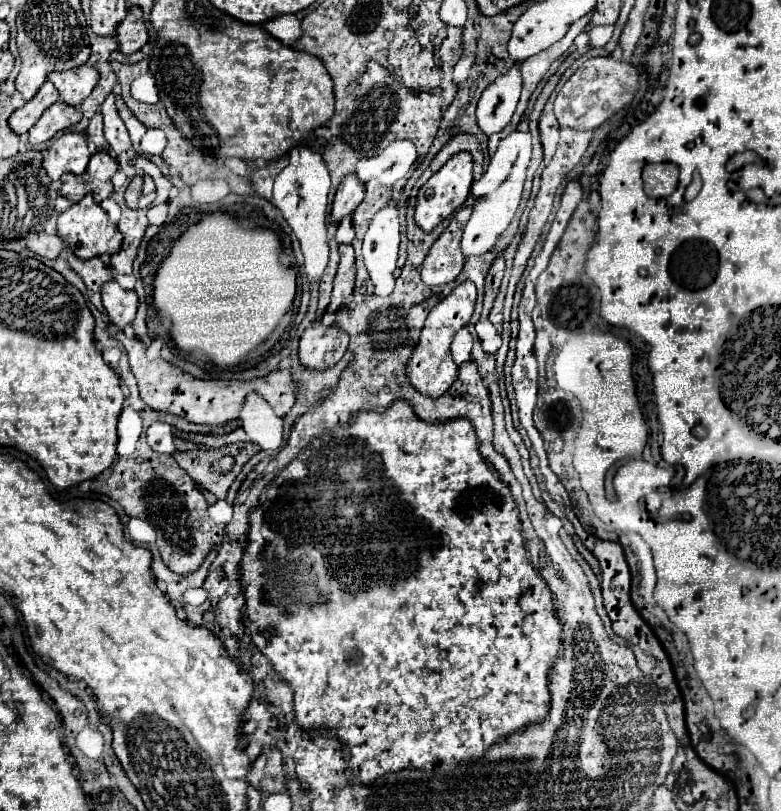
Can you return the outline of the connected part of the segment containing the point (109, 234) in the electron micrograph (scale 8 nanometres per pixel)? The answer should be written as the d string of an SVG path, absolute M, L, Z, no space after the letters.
M82 198L70 210L66 210L58 216L58 236L82 260L88 260L88 258L100 256L100 254L116 254L122 246L122 234L110 222L108 214L100 208L100 204L94 202L94 198Z

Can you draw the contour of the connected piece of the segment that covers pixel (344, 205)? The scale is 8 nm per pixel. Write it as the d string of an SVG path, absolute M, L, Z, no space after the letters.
M350 174L350 178L344 178L344 182L336 190L330 220L340 222L342 218L350 216L360 206L362 198L364 198L364 186L354 174Z

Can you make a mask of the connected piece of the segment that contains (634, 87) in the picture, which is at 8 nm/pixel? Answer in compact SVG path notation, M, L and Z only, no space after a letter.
M614 56L586 60L562 86L554 100L554 114L562 128L594 130L612 118L618 110L628 106L638 92L640 74L634 64L618 60Z

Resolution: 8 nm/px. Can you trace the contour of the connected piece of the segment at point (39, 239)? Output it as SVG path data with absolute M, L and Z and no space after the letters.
M40 232L40 234L32 234L26 238L26 246L28 250L32 250L36 256L42 256L42 258L58 258L60 250L62 250L62 240L58 236L50 236L46 232Z

